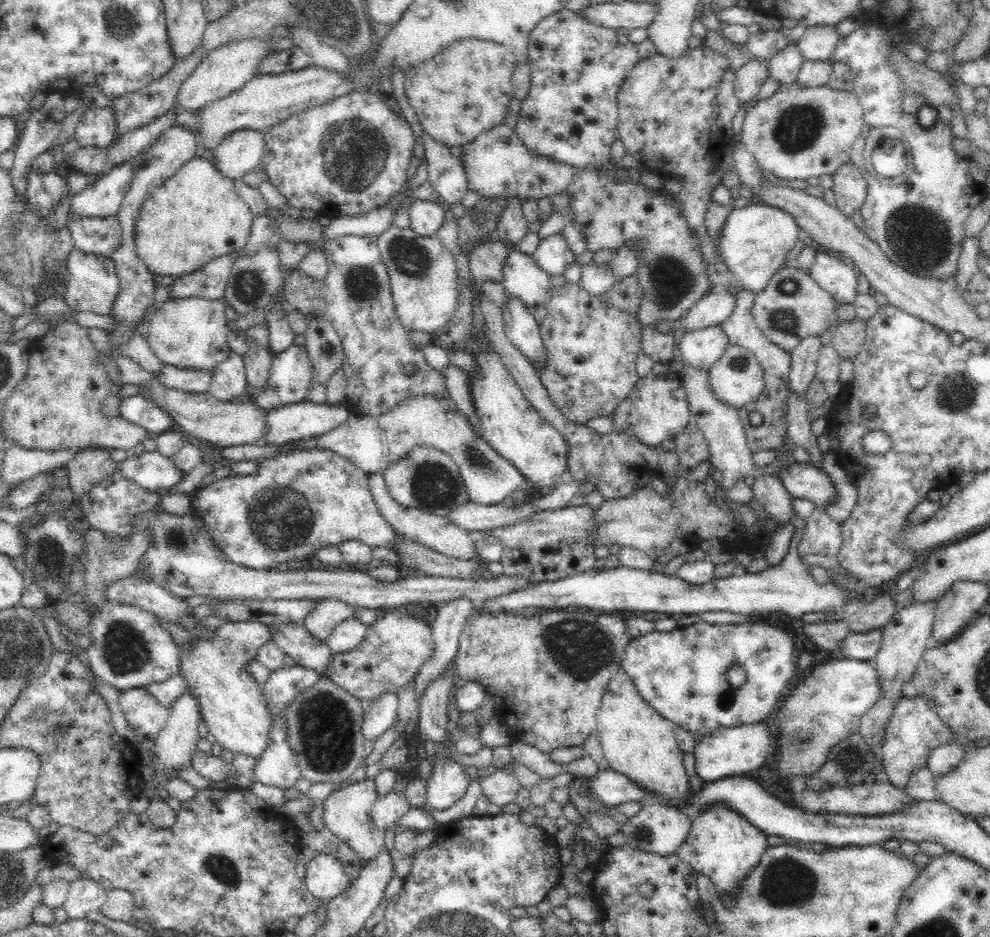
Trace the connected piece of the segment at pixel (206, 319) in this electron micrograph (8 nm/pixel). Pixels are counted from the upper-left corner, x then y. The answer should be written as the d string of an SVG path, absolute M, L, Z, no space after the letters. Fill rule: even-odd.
M224 296L216 300L168 298L160 308L149 312L144 325L147 343L164 364L211 371L233 352L228 345L228 336L234 332L226 321L226 306L228 303Z

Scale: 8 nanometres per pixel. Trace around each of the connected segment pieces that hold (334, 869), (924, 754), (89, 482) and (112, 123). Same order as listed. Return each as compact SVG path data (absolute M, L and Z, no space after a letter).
M313 854L305 868L304 886L320 901L328 902L349 885L350 880L342 864L332 854Z
M920 695L902 697L894 707L888 722L884 742L880 746L880 764L886 773L887 780L901 789L906 786L914 769L927 764L930 751L940 743L954 739L955 734L946 727L929 702Z
M86 447L79 450L63 468L68 471L69 487L73 490L75 498L79 499L98 481L112 474L117 468L117 463L110 456L108 449Z
M89 108L76 126L74 139L81 147L106 150L118 134L118 122L112 108Z

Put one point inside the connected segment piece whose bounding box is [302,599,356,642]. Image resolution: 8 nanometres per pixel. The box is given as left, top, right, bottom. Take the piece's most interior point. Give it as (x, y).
(320, 622)

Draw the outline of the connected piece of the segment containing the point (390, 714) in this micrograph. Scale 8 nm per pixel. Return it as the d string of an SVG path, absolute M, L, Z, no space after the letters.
M384 692L380 698L376 698L364 716L362 735L365 740L377 740L389 730L397 720L396 709L398 694Z

